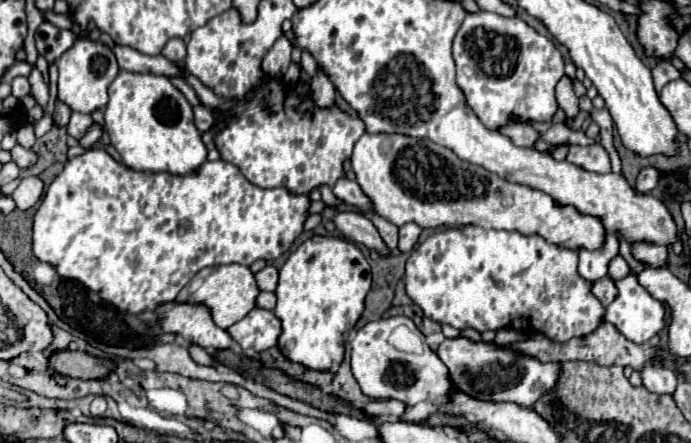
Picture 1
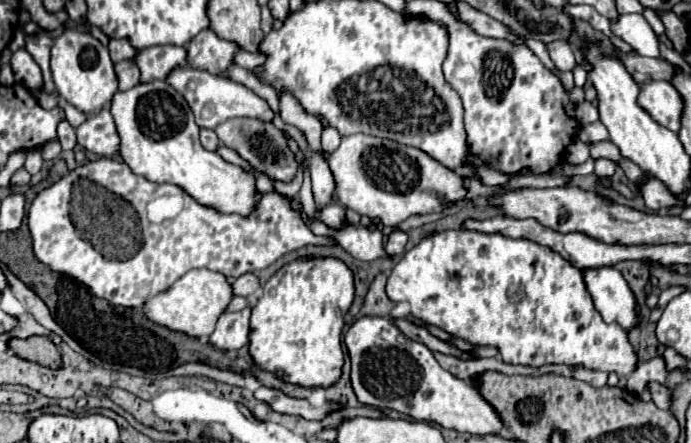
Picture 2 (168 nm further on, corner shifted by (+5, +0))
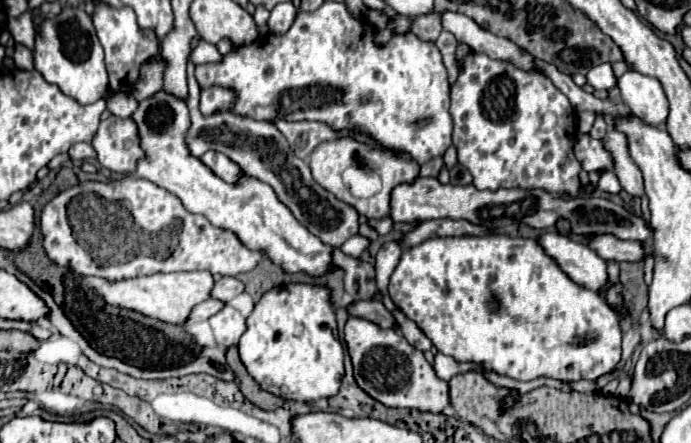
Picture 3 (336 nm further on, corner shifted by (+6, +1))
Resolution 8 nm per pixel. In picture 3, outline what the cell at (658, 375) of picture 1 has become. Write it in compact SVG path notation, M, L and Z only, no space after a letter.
M488 234L488 236L460 236L460 238L430 238L424 240L422 244L408 248L402 252L402 258L398 262L398 266L394 268L392 276L390 276L390 284L388 284L388 294L394 300L394 304L400 308L400 312L404 312L410 320L414 320L422 332L432 340L432 344L438 348L438 352L454 356L460 362L482 362L486 368L502 374L502 376L510 376L514 380L534 380L540 376L548 376L548 378L556 378L562 382L570 382L570 380L596 380L598 376L614 370L614 366L620 362L622 358L622 332L618 326L618 316L616 312L606 304L606 300L598 294L594 294L592 290L586 290L582 286L578 286L576 282L572 282L568 278L566 272L562 272L562 268L556 264L554 258L550 258L544 248L530 238L512 238L506 234Z

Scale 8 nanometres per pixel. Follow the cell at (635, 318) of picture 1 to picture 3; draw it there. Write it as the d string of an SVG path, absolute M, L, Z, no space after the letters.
M548 232L544 234L538 244L550 254L558 266L580 286L602 294L604 286L608 284L608 270L606 260L602 260L594 250L584 244L572 242L568 236Z

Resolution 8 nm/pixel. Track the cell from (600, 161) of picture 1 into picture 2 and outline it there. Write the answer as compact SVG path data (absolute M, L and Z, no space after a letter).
M597 159L595 161L595 173L599 177L611 177L615 173L615 163L611 163L609 159Z

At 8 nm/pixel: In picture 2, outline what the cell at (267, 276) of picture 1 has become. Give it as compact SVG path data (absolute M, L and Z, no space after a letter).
M245 273L245 275L241 275L241 277L237 277L237 279L233 281L231 291L233 291L233 295L245 297L245 295L253 293L257 287L259 287L259 279L257 279L253 273Z

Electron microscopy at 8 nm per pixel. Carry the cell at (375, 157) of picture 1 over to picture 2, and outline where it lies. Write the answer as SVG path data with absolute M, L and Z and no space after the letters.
M363 133L341 139L341 145L329 155L329 169L335 179L339 203L359 215L379 219L387 227L395 227L411 215L443 211L447 201L457 203L465 197L463 177L443 167L427 153Z

